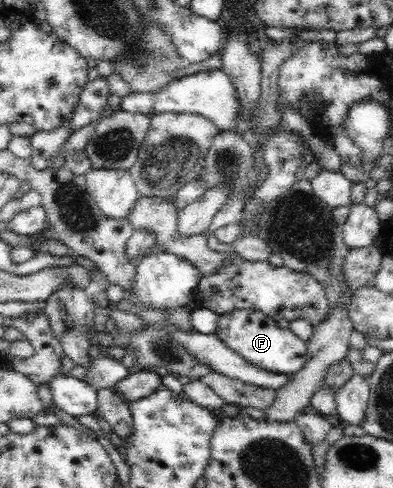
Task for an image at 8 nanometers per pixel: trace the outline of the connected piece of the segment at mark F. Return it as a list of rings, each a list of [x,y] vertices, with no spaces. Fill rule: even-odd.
[[[238,309],[221,314],[214,333],[246,362],[268,372],[292,375],[306,364],[307,341],[300,340],[289,328],[279,328],[277,321],[260,311]]]

